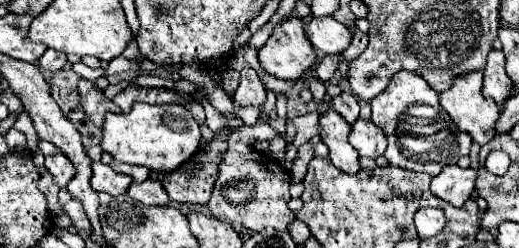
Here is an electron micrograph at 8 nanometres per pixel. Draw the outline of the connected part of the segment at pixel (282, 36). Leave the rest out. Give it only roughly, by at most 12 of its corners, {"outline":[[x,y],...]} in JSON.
{"outline":[[300,18],[278,24],[258,50],[260,66],[302,78],[316,52]]}

